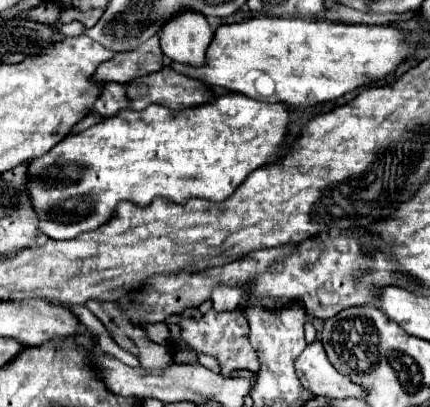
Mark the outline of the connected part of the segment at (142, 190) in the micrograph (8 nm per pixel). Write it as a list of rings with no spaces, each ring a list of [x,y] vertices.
[[[239,93],[215,97],[207,105],[185,111],[171,111],[161,105],[151,105],[143,111],[125,107],[117,115],[103,119],[81,133],[67,135],[57,143],[57,147],[47,151],[45,157],[29,161],[27,191],[29,201],[41,219],[41,233],[49,239],[63,241],[73,239],[79,233],[93,231],[113,215],[119,201],[131,201],[139,207],[147,207],[153,197],[163,197],[175,203],[183,203],[193,197],[225,201],[249,173],[279,159],[277,151],[285,139],[287,121],[287,105],[271,105]]]

